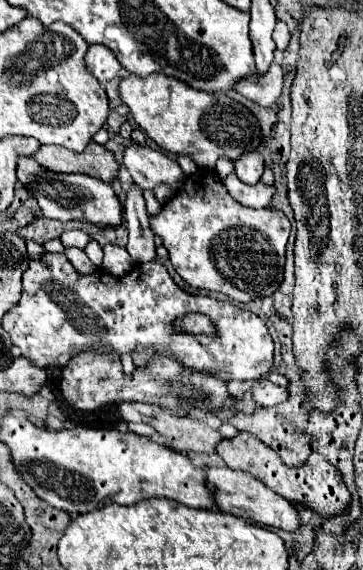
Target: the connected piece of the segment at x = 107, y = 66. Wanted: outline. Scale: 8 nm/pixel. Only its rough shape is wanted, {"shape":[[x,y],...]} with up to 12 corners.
{"shape":[[105,46],[85,54],[87,70],[101,84],[121,72],[115,54]]}

